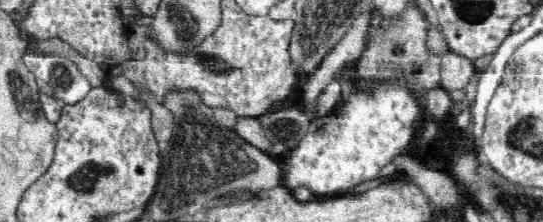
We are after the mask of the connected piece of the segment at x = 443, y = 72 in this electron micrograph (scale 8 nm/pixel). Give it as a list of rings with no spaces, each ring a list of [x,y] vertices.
[[[447,52],[440,63],[440,85],[447,90],[464,89],[475,73],[472,60],[455,52]]]

